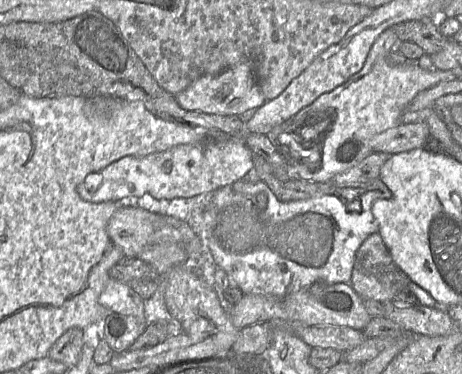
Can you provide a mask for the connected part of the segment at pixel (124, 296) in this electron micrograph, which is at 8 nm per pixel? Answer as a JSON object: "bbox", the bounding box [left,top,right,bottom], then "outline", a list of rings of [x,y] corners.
{"bbox":[99,277,146,318],"outline":[[[112,277],[101,292],[99,303],[116,313],[146,318],[144,300],[127,283]]]}

